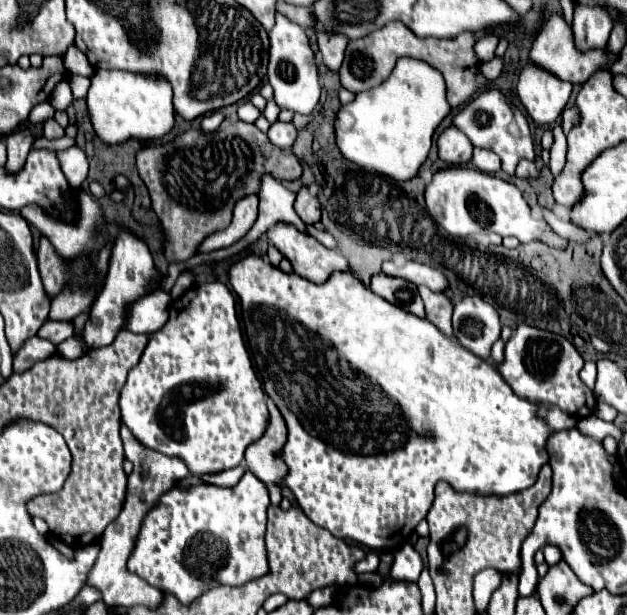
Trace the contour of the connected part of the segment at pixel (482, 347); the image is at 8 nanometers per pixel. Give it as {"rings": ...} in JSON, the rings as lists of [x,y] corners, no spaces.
{"rings":[[[465,296],[455,302],[453,330],[461,346],[489,360],[491,346],[501,334],[499,312],[479,296]]]}

